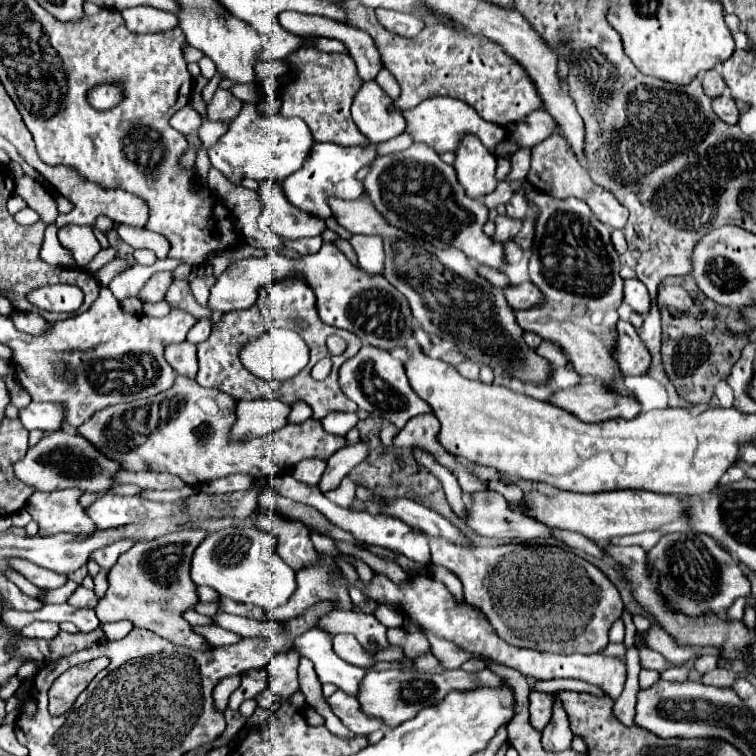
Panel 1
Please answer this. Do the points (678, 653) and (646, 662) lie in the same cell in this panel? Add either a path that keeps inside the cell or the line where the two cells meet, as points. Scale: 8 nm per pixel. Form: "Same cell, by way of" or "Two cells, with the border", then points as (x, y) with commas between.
Two cells, with the border (646, 632), (644, 637), (647, 646), (650, 647), (652, 650), (662, 654), (662, 656), (664, 656), (664, 658), (666, 658), (668, 662), (678, 664)

